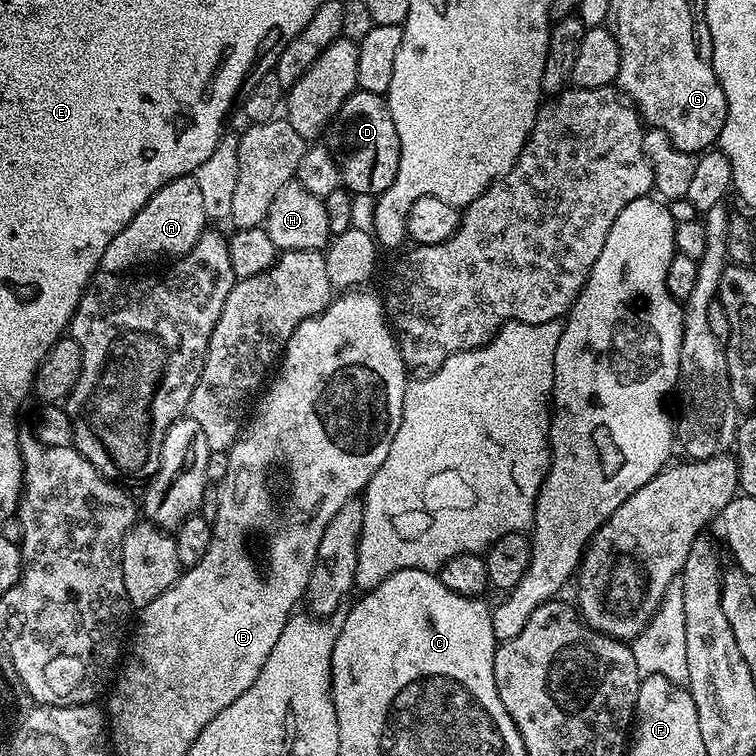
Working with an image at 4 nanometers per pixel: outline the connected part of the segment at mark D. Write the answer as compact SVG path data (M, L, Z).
M352 92L329 122L326 129L326 147L340 167L343 187L353 194L370 194L378 197L394 182L400 161L398 130L394 130L394 118L384 96Z

